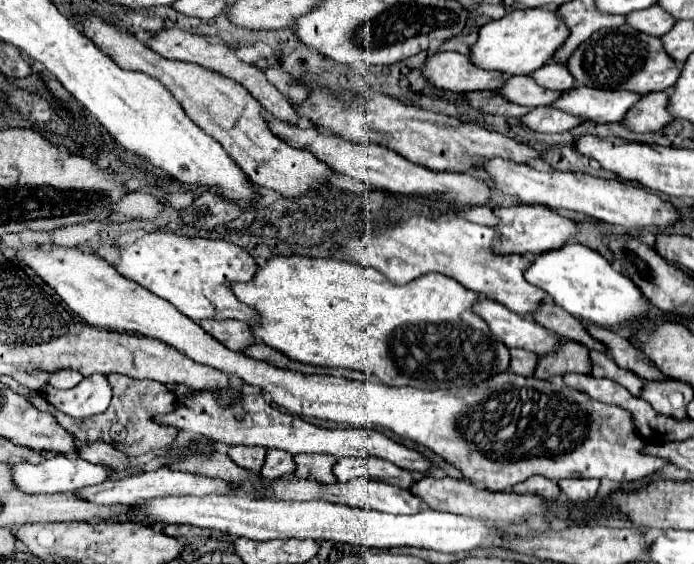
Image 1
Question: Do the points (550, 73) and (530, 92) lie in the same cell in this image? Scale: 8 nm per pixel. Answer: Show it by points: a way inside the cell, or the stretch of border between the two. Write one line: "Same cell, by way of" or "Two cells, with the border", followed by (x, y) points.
Two cells, with the border (530, 75), (530, 77), (540, 87), (548, 88), (549, 90), (556, 90), (562, 93)

